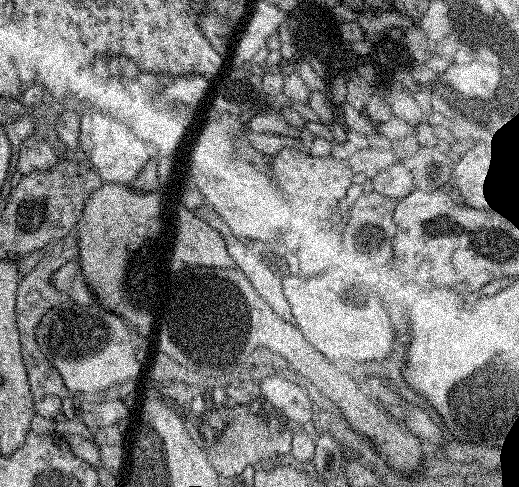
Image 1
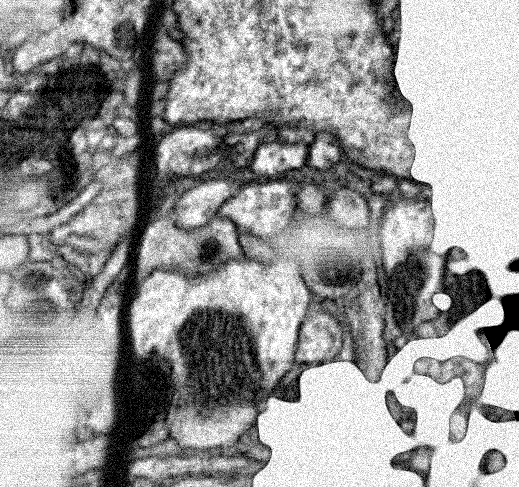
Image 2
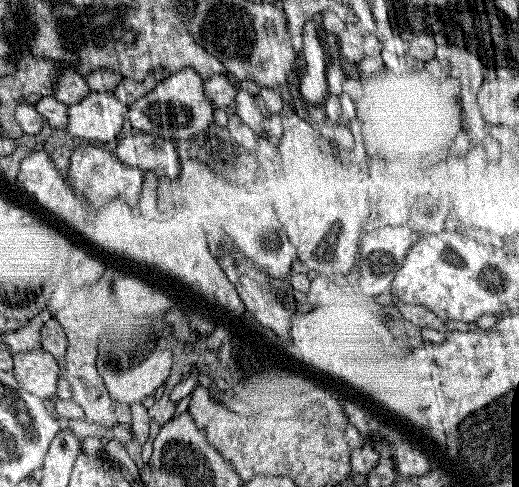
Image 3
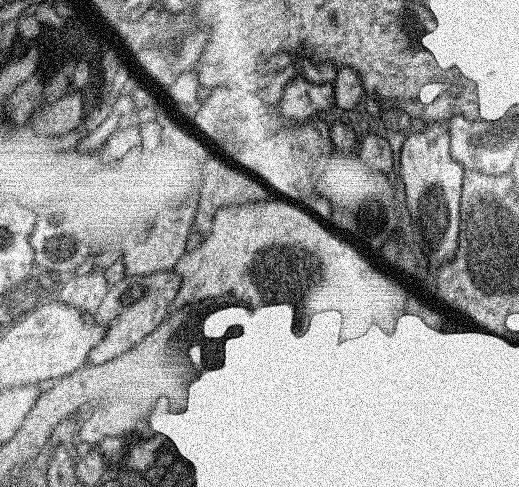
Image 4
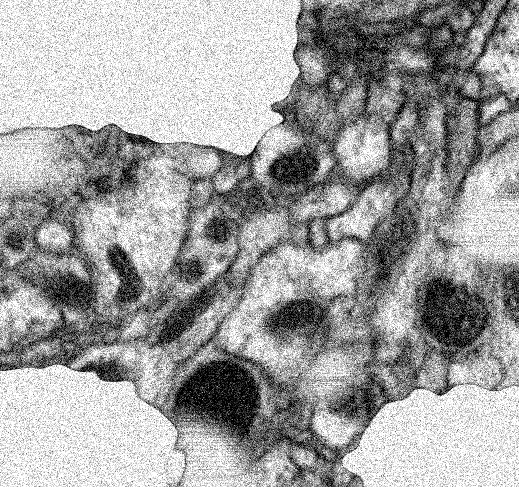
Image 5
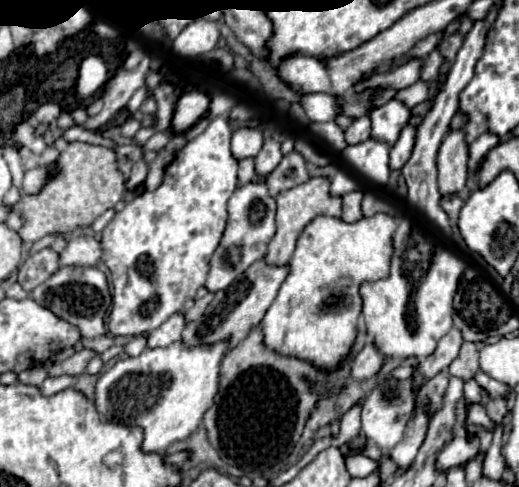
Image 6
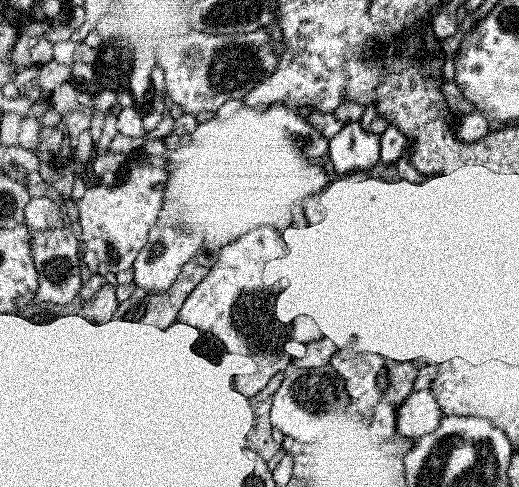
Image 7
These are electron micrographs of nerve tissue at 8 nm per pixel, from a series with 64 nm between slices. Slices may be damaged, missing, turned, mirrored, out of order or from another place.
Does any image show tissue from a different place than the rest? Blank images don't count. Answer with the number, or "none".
none

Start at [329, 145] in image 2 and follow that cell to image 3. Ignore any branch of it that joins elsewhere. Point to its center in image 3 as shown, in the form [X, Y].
[54, 112]

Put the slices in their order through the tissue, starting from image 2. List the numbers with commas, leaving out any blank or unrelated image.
2, 4, 1, 7, 3, 5, 6

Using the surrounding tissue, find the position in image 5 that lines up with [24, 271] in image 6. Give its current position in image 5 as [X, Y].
[0, 249]

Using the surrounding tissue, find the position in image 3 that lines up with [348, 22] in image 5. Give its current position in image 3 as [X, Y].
[89, 3]

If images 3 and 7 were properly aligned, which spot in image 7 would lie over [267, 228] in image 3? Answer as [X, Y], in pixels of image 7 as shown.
[167, 234]

